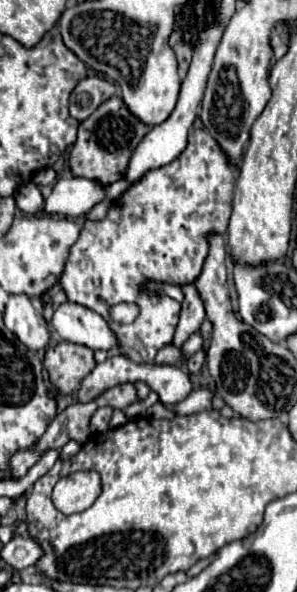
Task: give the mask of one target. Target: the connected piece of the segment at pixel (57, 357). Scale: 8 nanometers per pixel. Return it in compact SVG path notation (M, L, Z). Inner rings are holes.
M61 341L47 349L43 365L49 373L51 383L65 395L79 389L81 379L95 367L95 359L89 347Z

